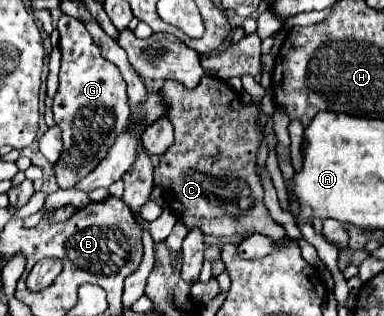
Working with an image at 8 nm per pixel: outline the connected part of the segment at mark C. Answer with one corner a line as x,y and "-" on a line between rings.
203,77
195,89
187,89
177,81
165,81
161,93
169,97
169,121
175,129
175,143
159,157
159,167
155,169
157,185
163,187
163,197
175,215
183,219
183,223
193,229
193,225
201,225
205,235
223,237
223,235
239,235
249,237
253,233
265,235
273,241
283,239
287,233
283,225
275,223
263,203
263,187
259,183
257,167
257,151
261,141
261,129
257,127
257,107
243,105
241,95
229,87
225,81
217,81
217,77

